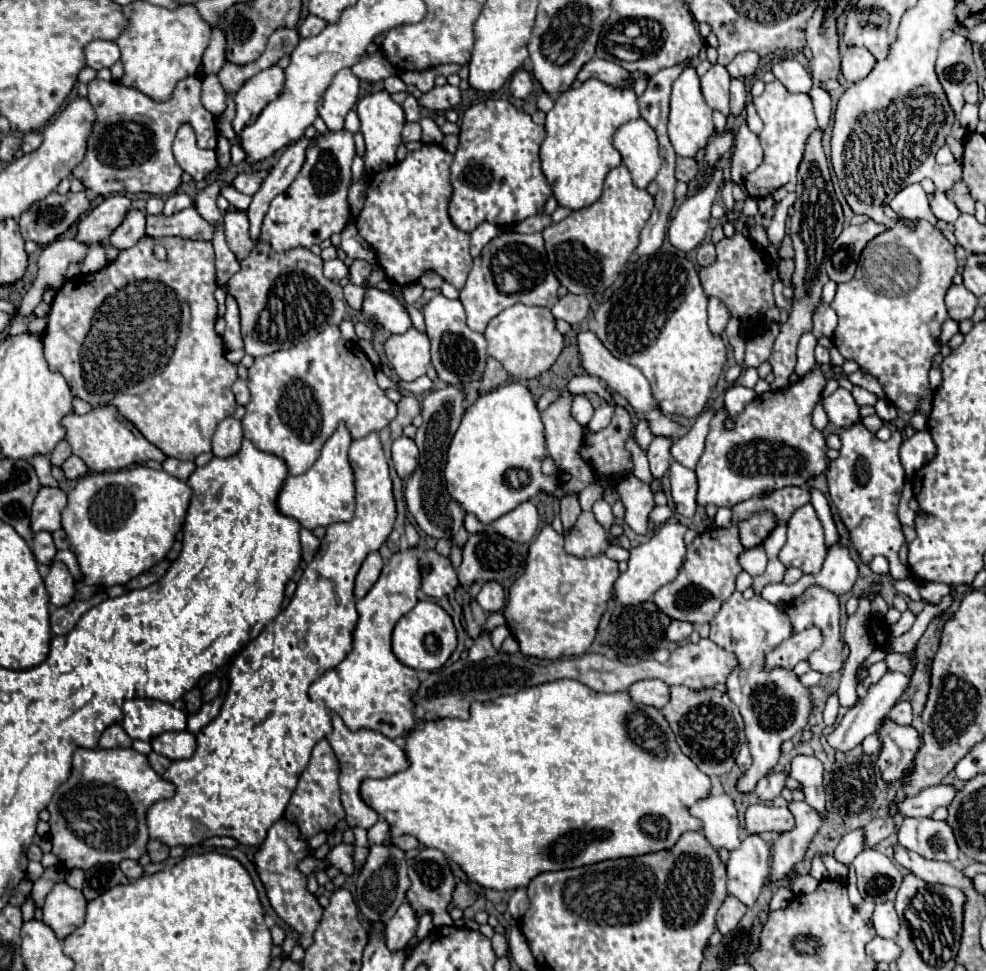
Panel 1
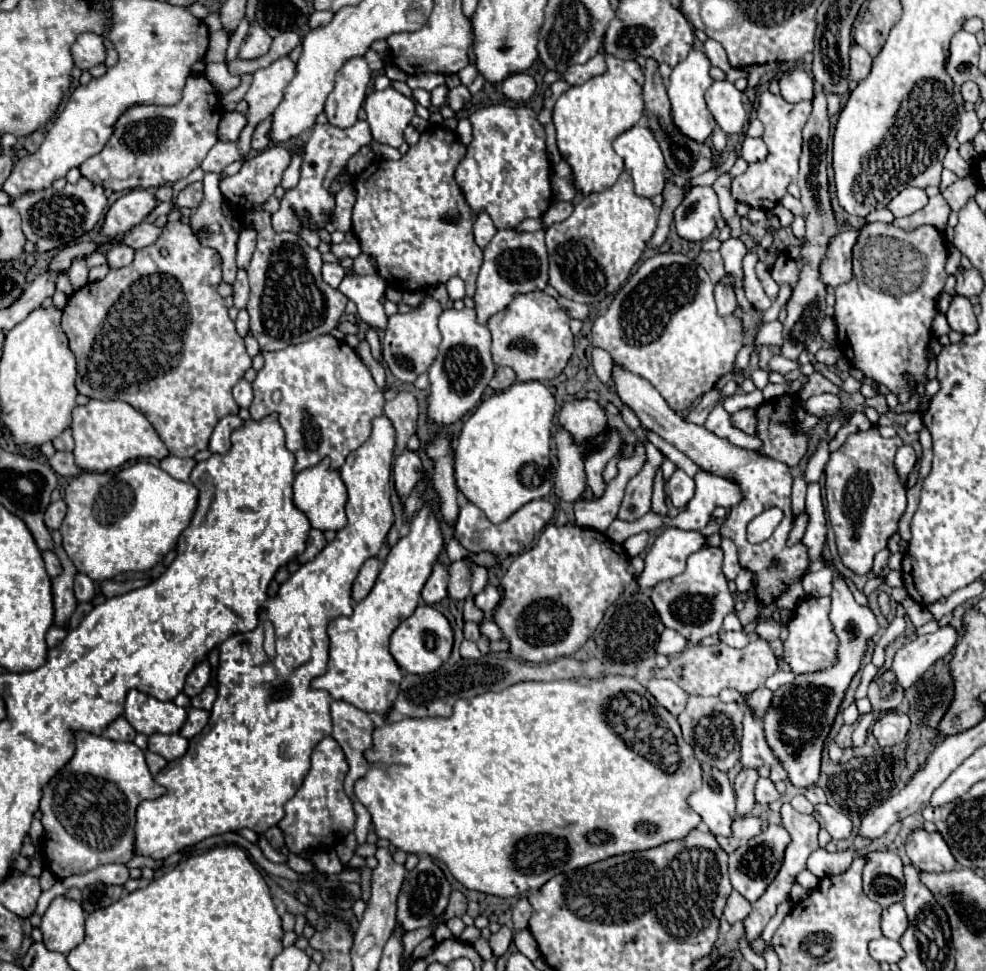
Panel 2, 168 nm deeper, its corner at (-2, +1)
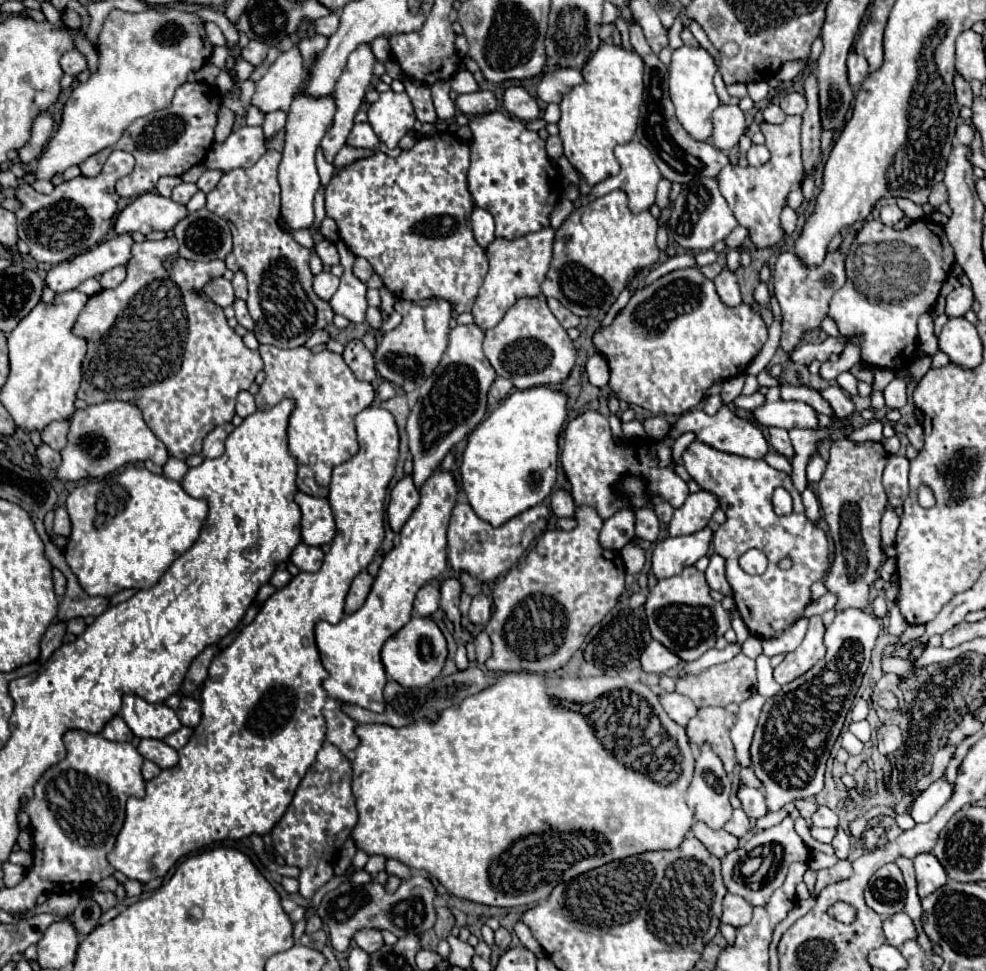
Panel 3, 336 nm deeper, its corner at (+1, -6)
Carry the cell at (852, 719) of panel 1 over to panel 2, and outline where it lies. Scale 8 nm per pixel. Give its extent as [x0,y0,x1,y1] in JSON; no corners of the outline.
[892,626,958,688]

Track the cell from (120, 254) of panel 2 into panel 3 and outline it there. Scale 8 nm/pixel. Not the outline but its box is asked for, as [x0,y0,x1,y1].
[101,267,125,289]

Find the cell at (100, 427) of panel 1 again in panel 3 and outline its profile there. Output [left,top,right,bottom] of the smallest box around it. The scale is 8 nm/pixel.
[43,401,167,481]

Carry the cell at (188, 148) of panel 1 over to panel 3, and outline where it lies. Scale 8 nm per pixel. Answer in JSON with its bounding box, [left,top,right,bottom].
[203,127,265,173]

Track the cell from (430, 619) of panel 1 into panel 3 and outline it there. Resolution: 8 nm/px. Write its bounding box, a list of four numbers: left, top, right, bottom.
[381,615,447,687]

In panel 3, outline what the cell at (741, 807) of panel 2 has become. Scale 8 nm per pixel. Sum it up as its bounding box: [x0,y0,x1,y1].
[725,809,749,837]

